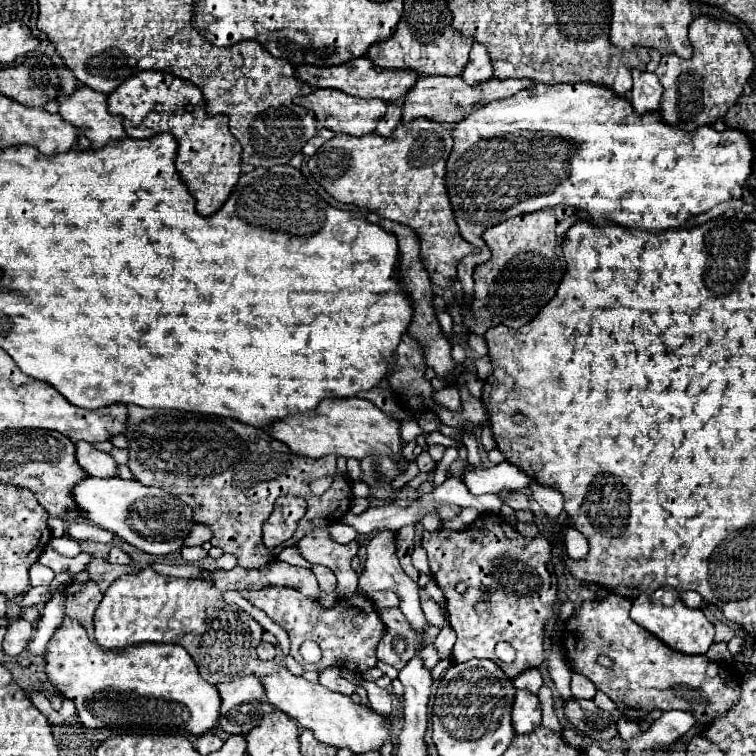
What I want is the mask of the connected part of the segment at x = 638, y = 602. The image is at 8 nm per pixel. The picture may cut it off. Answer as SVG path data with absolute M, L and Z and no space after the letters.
M662 587L654 592L654 595L638 595L632 603L630 617L642 625L646 631L654 633L662 643L672 647L674 651L680 651L684 655L704 655L714 639L714 625L704 617L700 609L686 607L678 598L678 593L672 587Z

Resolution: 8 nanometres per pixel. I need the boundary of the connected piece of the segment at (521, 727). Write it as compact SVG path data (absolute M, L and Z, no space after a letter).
M516 691L512 705L512 727L516 733L530 733L540 725L542 711L538 697L526 691Z

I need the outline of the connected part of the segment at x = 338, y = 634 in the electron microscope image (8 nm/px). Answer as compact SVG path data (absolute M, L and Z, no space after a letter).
M264 589L264 591L246 591L248 601L262 609L274 623L278 623L290 637L292 651L290 655L298 661L304 663L300 657L300 645L304 641L316 641L322 649L322 659L316 663L316 671L326 669L326 667L342 667L348 671L360 671L366 673L368 669L376 667L376 645L382 639L384 625L372 605L370 599L364 595L356 593L350 599L338 601L334 609L322 611L318 609L318 601L310 601L302 597L296 589Z

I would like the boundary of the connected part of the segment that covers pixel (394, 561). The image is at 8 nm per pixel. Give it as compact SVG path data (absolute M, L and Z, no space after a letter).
M378 531L376 537L370 541L368 545L368 557L366 557L366 565L364 571L360 573L358 579L358 591L360 593L374 593L374 591L384 591L390 589L400 597L400 607L402 613L406 615L406 619L410 621L410 625L418 631L422 631L424 627L428 627L428 621L420 609L420 599L418 599L418 585L402 571L398 557L396 557L396 547L394 547L394 533L392 531Z

